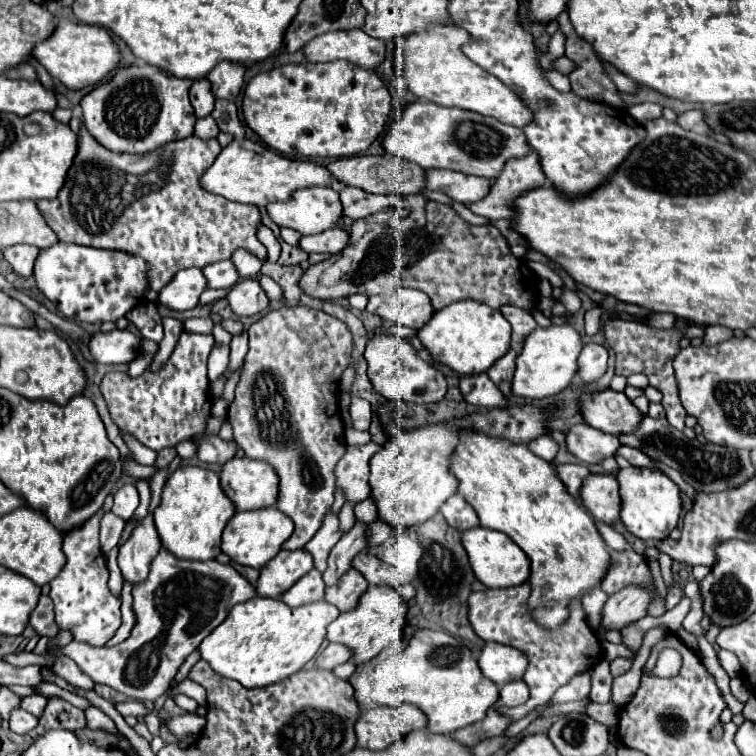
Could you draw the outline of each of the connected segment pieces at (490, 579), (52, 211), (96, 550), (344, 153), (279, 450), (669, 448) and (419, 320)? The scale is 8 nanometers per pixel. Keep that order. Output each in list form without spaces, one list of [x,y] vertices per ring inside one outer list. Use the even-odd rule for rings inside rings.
[[[473,527],[467,529],[461,537],[463,547],[469,555],[469,563],[471,569],[475,573],[475,577],[485,585],[485,587],[515,587],[527,581],[529,577],[529,559],[525,555],[525,551],[511,541],[505,533],[501,531],[493,531],[493,529],[485,529],[485,527]]]
[[[81,127],[79,133],[79,153],[75,157],[73,169],[61,193],[55,199],[37,201],[45,221],[57,233],[63,243],[77,243],[87,247],[101,249],[121,249],[127,253],[141,255],[149,263],[149,285],[153,291],[161,291],[177,271],[187,267],[205,267],[221,259],[229,259],[237,247],[245,247],[257,257],[265,259],[265,247],[257,241],[255,231],[261,221],[259,209],[249,203],[229,201],[221,195],[201,189],[203,173],[213,165],[221,145],[217,139],[201,141],[197,137],[187,137],[181,141],[171,141],[159,151],[145,155],[121,155],[99,145],[87,131]]]
[[[99,509],[81,527],[63,533],[63,551],[67,555],[67,563],[61,573],[51,581],[49,593],[55,605],[55,621],[59,629],[69,629],[75,641],[89,643],[95,647],[105,645],[105,641],[111,639],[121,625],[121,601],[107,587],[109,571],[105,567],[105,555],[99,547],[99,521],[103,515],[105,511]]]
[[[349,61],[283,65],[257,73],[243,97],[247,125],[287,157],[349,157],[367,151],[391,117],[391,91],[375,71]]]
[[[293,305],[293,307],[279,307],[275,311],[269,311],[267,315],[263,315],[259,321],[255,321],[251,327],[249,327],[249,353],[245,357],[245,365],[243,365],[243,373],[241,373],[241,381],[237,383],[237,389],[235,389],[235,401],[231,403],[229,407],[229,413],[227,413],[227,419],[231,421],[233,425],[233,437],[237,441],[237,445],[245,451],[247,457],[251,459],[259,459],[259,461],[265,461],[269,463],[277,477],[279,477],[279,499],[277,499],[277,509],[281,509],[293,523],[295,523],[295,531],[293,535],[283,543],[283,549],[289,549],[289,551],[295,551],[295,549],[303,549],[305,543],[315,535],[315,531],[321,527],[321,521],[327,513],[327,509],[333,505],[333,491],[335,491],[335,465],[337,461],[343,457],[345,453],[345,421],[341,417],[341,405],[339,405],[339,397],[341,397],[341,373],[343,369],[349,365],[349,359],[351,359],[351,353],[353,353],[353,335],[347,327],[347,323],[343,323],[341,319],[337,317],[331,317],[319,309],[311,309],[311,307],[305,307],[305,305]]]
[[[649,415],[643,417],[641,427],[635,433],[629,435],[619,435],[619,441],[623,445],[641,449],[649,457],[677,469],[683,475],[683,481],[693,485],[697,491],[727,491],[733,489],[735,485],[745,483],[749,477],[755,475],[755,469],[749,461],[749,451],[747,449],[729,449],[713,443],[699,443],[697,439],[687,439],[681,431],[673,429],[669,421],[665,419],[653,419]]]
[[[399,287],[377,309],[377,315],[395,325],[421,329],[433,315],[433,307],[429,303],[429,297],[419,289]]]

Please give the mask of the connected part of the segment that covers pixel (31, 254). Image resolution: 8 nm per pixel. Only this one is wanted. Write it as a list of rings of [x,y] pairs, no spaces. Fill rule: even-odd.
[[[13,245],[5,249],[5,259],[11,263],[15,273],[23,277],[31,277],[39,251],[41,249],[37,249],[35,245]]]

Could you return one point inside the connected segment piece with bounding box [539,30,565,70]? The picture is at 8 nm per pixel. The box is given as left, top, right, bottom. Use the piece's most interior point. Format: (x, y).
(556, 48)

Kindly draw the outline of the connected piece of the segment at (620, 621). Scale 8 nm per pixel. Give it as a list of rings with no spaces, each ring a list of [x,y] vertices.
[[[629,585],[613,593],[603,607],[603,625],[611,629],[623,629],[629,621],[643,619],[651,603],[649,589],[639,585]]]

